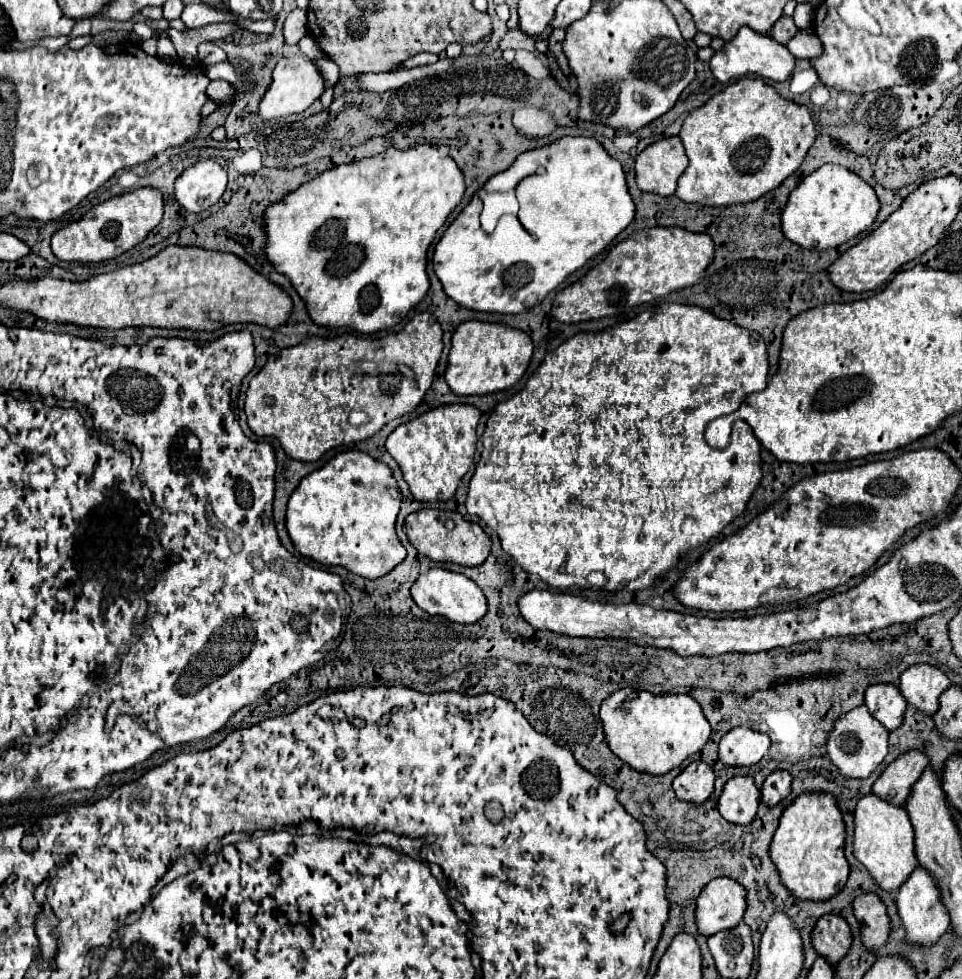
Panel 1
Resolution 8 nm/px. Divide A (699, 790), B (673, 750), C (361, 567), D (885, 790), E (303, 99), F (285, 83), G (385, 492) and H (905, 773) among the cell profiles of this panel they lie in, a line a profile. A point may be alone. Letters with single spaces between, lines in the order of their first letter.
A
B
C G
D H
E F

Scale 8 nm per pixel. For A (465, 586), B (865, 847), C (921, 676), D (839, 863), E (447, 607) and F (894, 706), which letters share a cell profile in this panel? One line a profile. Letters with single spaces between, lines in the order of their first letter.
A E
B
C
D
F

